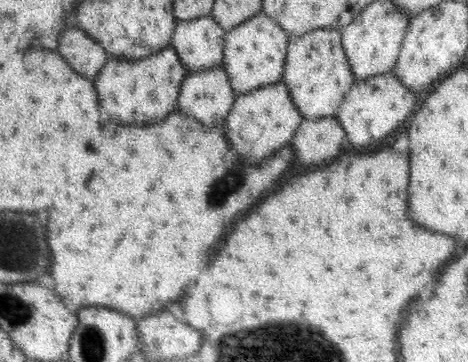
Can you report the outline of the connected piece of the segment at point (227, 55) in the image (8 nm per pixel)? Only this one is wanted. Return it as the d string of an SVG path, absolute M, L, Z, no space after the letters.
M263 11L226 32L222 67L228 73L232 90L236 96L268 86L268 84L276 84L282 80L288 43L289 36L285 34L284 29L280 28L280 25L276 24L269 16L266 16Z

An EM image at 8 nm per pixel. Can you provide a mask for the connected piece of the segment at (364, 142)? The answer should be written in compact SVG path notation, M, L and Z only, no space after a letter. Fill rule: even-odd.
M393 72L372 76L366 80L356 79L353 87L344 95L340 108L334 114L346 133L345 144L362 148L362 146L370 146L370 144L374 146L382 142L417 111L418 96L408 90Z

